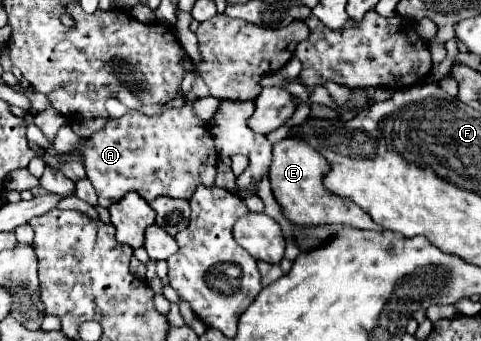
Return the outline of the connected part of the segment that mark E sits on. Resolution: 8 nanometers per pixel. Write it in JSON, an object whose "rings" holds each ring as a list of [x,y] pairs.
{"rings":[[[283,139],[273,145],[273,161],[271,161],[271,187],[273,195],[285,211],[285,217],[297,225],[351,225],[355,229],[375,229],[383,231],[373,219],[351,199],[343,199],[339,195],[331,195],[323,187],[323,175],[327,173],[327,159],[319,155],[309,143],[301,139]]]}

